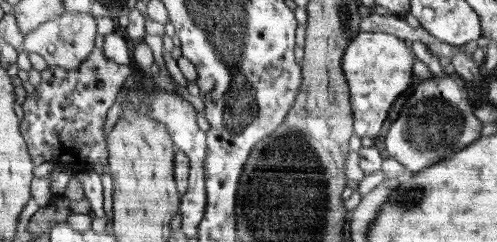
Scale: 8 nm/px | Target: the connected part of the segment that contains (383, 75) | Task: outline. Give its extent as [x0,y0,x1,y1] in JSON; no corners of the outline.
[342,33,413,138]

